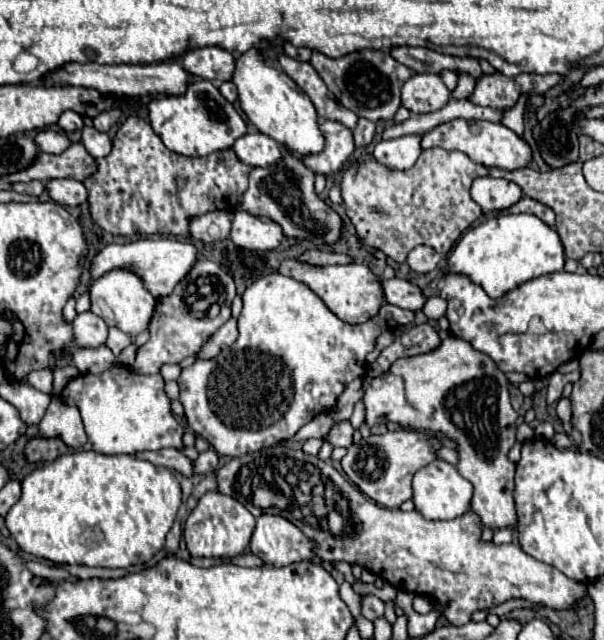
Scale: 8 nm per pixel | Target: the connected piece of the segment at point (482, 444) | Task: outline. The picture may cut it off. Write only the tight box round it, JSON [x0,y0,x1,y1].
[363,337,517,529]

